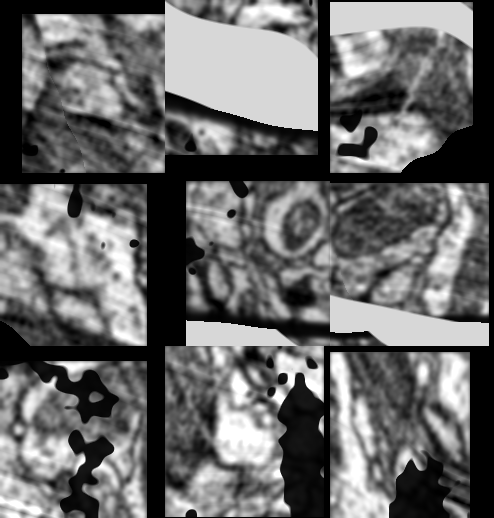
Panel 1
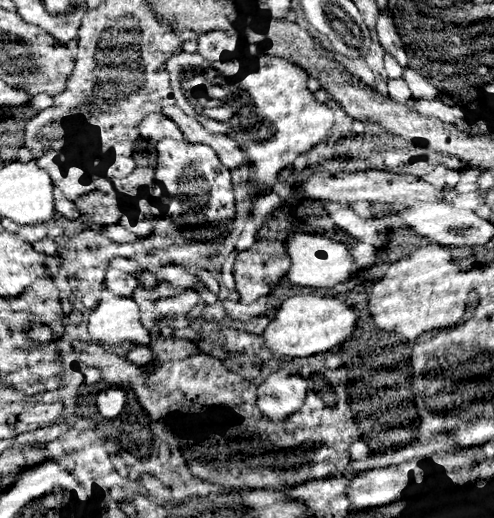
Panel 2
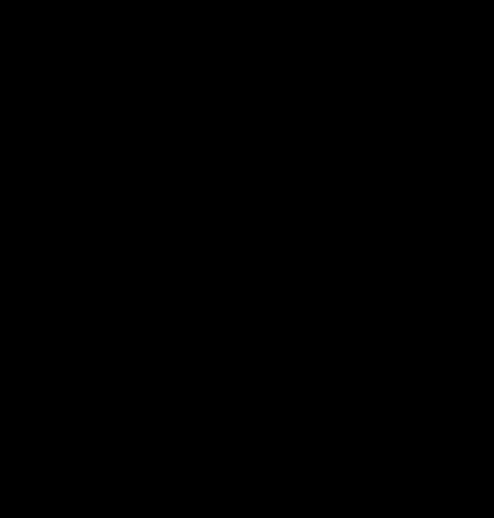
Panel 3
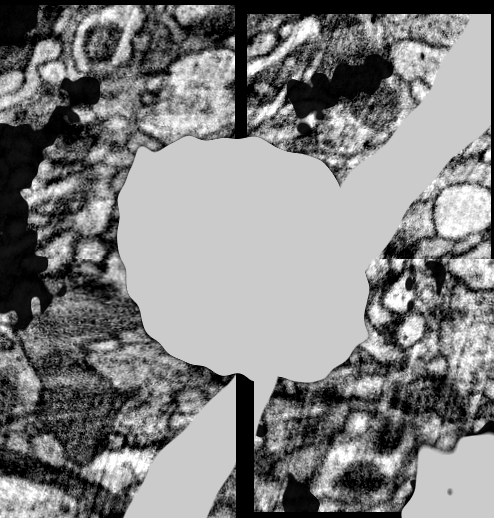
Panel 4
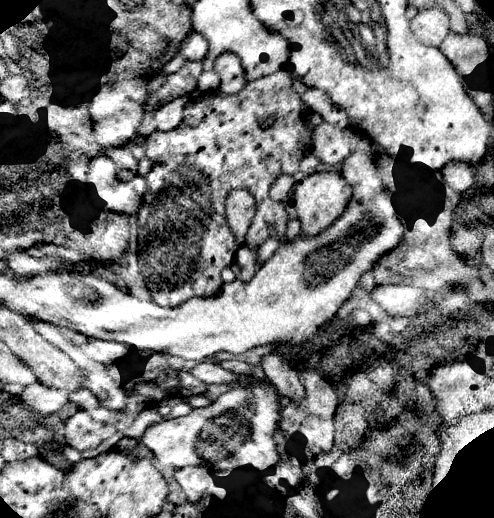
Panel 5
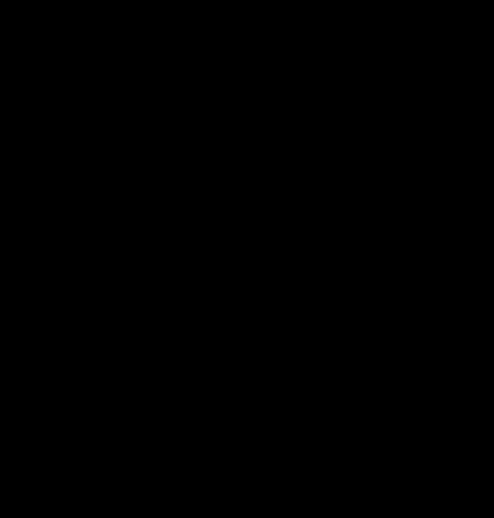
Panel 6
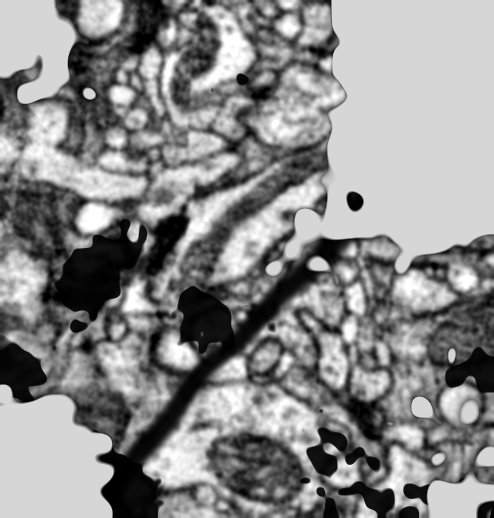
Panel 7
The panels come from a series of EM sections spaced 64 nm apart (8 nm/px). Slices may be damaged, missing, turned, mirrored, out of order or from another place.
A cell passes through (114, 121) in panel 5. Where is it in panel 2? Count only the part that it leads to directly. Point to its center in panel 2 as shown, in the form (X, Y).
(10, 261)

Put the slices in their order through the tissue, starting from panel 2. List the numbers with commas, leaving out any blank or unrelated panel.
2, 4, 1, 7, 5

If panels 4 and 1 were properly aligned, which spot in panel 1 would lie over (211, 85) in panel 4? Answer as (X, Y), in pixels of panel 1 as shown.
(359, 505)

